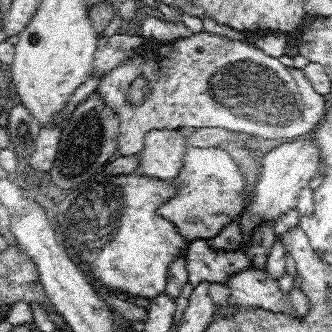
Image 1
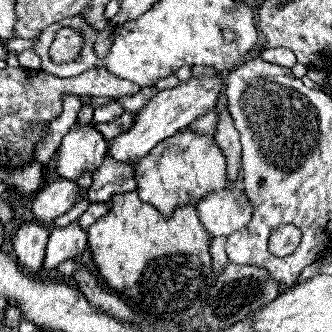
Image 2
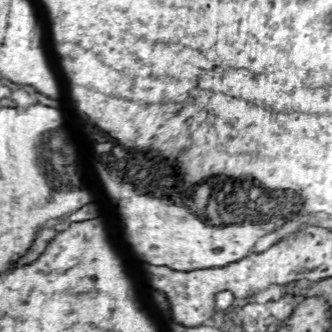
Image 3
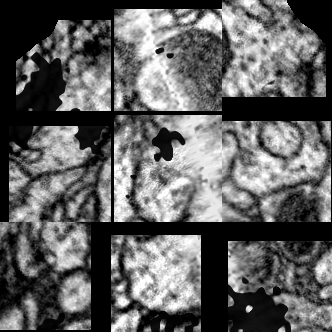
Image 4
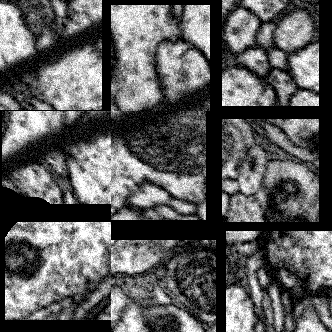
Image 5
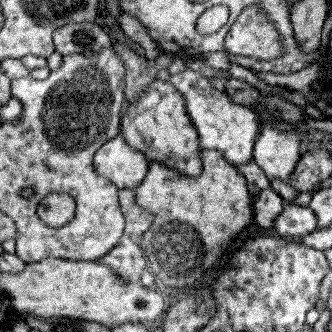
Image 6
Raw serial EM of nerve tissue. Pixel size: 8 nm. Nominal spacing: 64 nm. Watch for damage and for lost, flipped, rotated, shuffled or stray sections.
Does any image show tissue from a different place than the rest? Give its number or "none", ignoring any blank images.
3

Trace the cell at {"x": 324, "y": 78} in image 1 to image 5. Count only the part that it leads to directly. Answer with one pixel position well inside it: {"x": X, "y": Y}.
{"x": 251, "y": 172}

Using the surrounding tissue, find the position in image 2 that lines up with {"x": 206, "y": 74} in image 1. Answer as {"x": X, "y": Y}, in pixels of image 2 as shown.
{"x": 304, "y": 165}

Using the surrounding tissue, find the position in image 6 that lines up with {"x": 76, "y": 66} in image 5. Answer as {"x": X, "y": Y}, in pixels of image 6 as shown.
{"x": 172, "y": 8}

